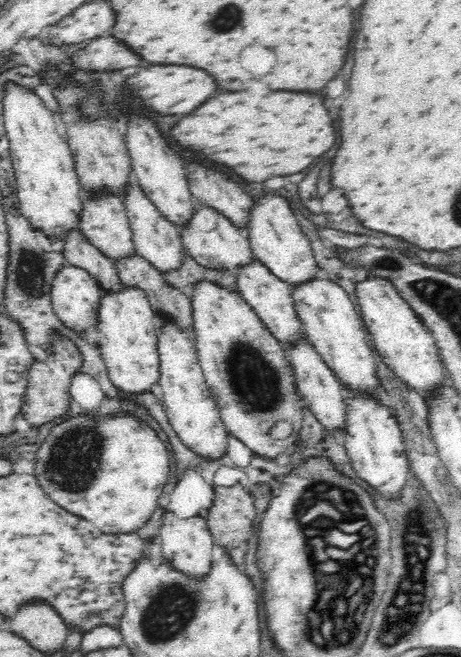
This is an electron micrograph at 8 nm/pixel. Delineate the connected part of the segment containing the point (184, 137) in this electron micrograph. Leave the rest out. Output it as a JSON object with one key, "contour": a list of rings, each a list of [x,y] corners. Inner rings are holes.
{"contour":[[[242,90],[210,98],[206,106],[178,122],[174,138],[182,146],[200,150],[206,158],[232,168],[244,180],[260,182],[310,168],[316,158],[334,148],[338,142],[338,130],[322,94]]]}

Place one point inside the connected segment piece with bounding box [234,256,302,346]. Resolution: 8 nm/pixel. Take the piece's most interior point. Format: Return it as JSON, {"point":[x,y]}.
{"point":[270,296]}

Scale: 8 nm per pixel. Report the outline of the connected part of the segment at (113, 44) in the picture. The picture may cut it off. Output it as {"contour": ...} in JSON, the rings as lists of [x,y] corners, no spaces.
{"contour":[[[106,36],[91,39],[84,43],[84,48],[78,50],[72,63],[83,70],[105,69],[122,70],[130,66],[152,66],[152,62],[146,62],[138,52],[134,52],[126,42]]]}

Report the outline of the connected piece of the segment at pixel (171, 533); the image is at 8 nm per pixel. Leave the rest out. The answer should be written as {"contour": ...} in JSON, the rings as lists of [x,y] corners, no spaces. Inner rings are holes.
{"contour":[[[166,510],[161,516],[161,523],[162,526],[159,528],[159,536],[162,540],[161,551],[174,566],[189,574],[204,574],[206,570],[210,570],[215,540],[207,525],[206,516],[201,514],[178,516],[173,510]]]}

